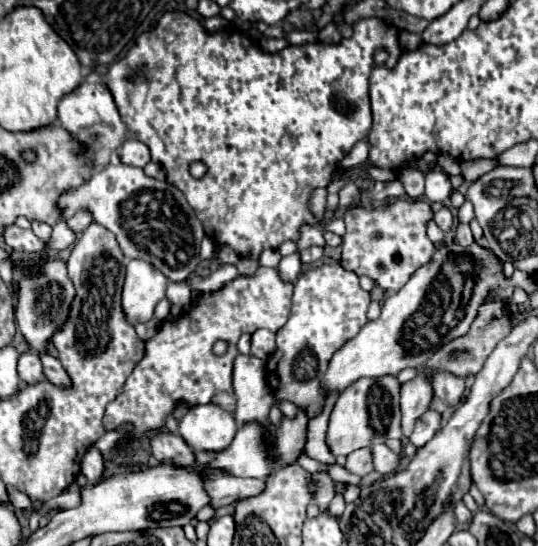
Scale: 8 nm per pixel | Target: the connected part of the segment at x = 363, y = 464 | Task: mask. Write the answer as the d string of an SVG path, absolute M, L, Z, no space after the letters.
M361 448L355 450L347 456L347 464L345 468L357 476L365 476L369 472L373 472L373 452L371 448Z

